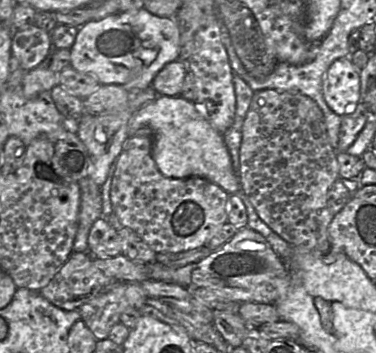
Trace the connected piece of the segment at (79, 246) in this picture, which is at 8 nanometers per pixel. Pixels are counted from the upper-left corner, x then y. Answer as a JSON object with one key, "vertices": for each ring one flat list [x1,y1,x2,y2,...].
{"vertices":[[89,177,78,181,80,189,80,207,78,228,73,243,73,252,88,252,88,234,99,217,102,216,101,187]]}

